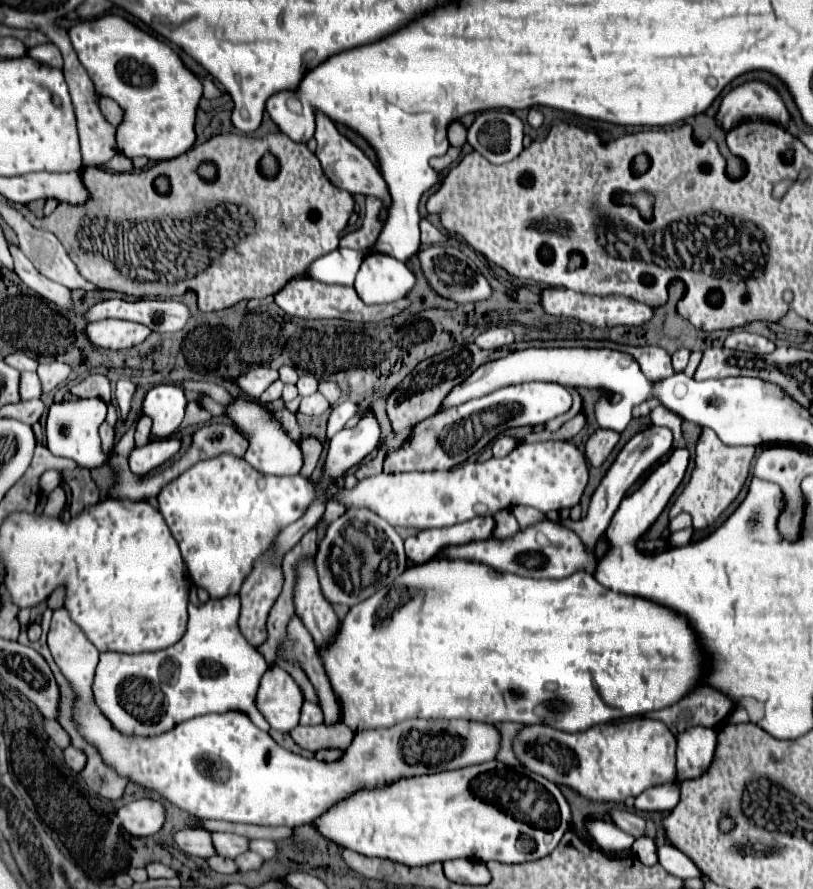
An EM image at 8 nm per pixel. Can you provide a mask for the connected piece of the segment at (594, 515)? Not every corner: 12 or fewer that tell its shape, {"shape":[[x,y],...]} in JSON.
{"shape":[[651,425],[621,449],[585,519],[569,527],[587,547],[607,531],[627,489],[673,447]]}

